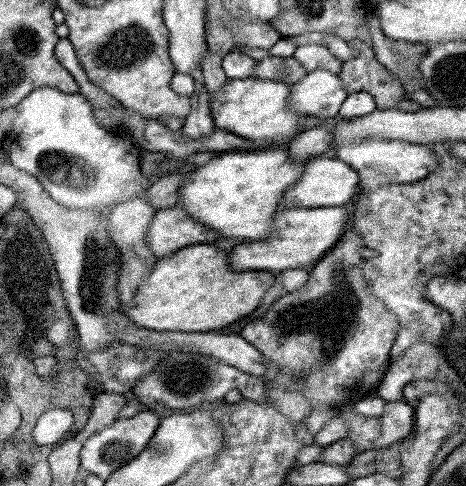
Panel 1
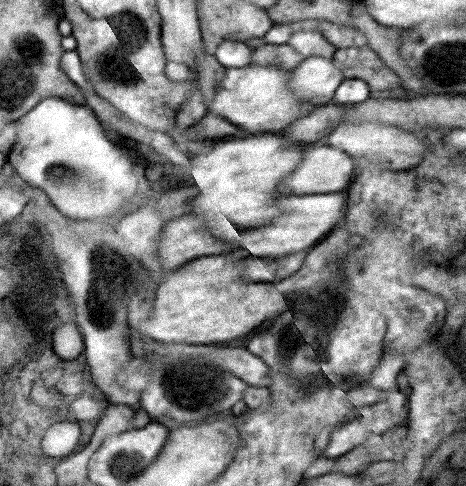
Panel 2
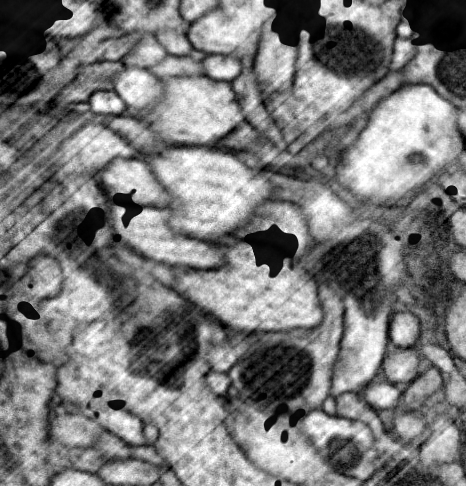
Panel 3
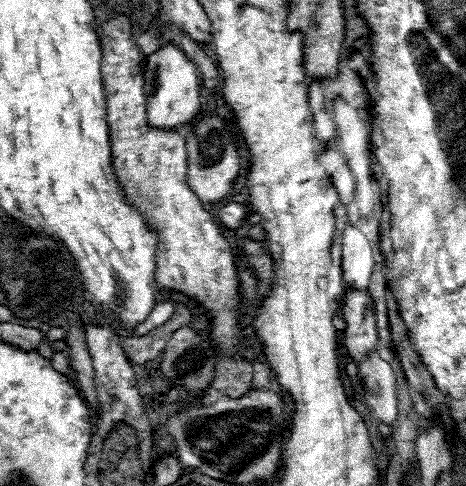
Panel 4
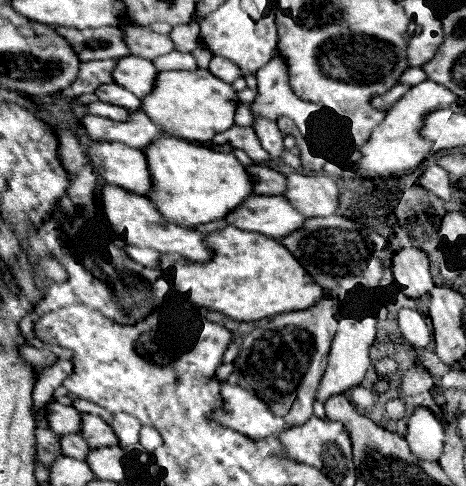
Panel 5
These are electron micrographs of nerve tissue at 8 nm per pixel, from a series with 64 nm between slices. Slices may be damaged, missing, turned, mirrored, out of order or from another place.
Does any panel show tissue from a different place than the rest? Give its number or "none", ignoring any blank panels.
4

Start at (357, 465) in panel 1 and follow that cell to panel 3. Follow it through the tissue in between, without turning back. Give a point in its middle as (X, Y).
(85, 459)

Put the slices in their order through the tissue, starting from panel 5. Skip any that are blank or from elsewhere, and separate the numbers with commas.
5, 3, 2, 1

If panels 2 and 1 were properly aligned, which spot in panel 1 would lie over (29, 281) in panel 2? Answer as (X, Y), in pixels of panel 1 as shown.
(22, 269)

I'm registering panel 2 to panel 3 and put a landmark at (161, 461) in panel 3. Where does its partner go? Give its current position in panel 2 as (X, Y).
(311, 473)

